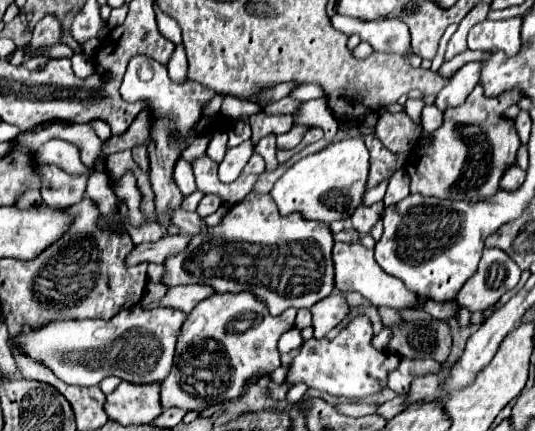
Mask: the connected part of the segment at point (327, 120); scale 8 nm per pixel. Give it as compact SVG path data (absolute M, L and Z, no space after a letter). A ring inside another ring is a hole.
M326 98L304 102L300 106L300 110L293 116L293 120L294 123L322 128L326 140L334 138L334 134L338 130L338 120L334 118L334 114L332 114L332 110L328 107L328 100Z

